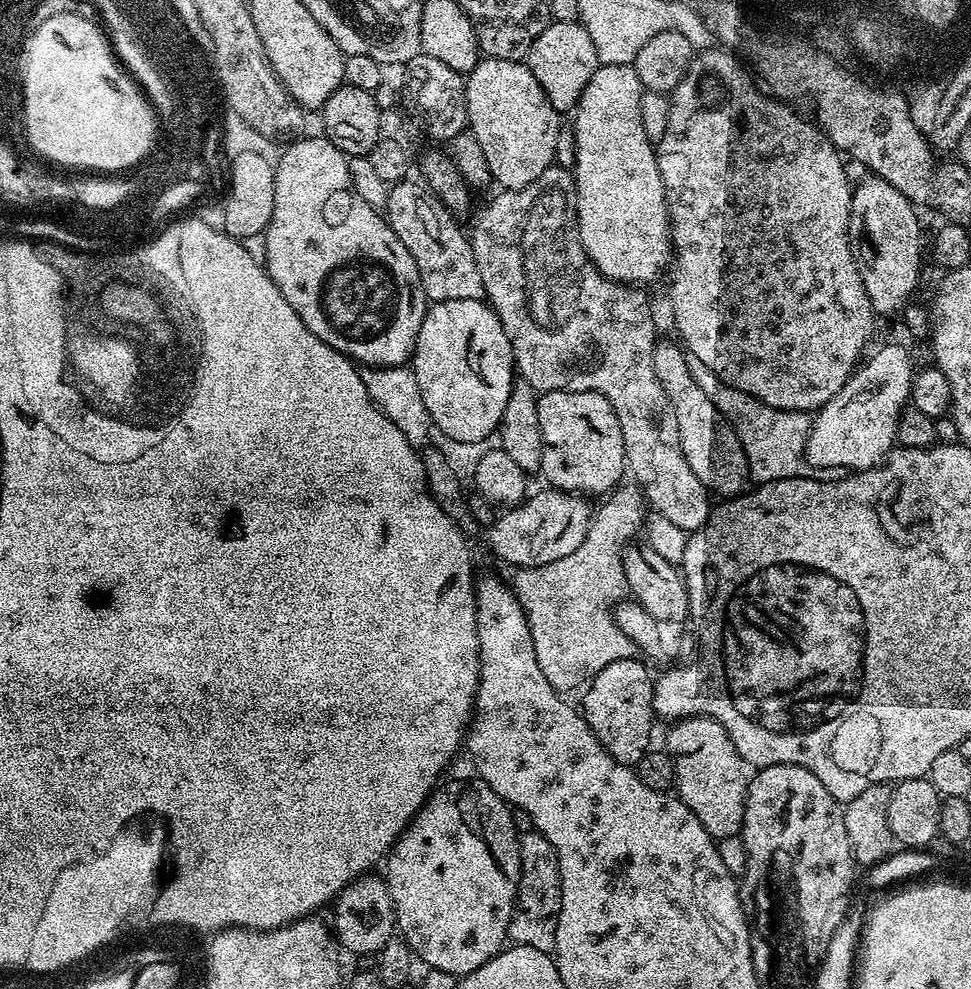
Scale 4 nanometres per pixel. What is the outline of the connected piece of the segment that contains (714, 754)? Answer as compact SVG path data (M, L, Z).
M688 716L677 720L668 732L666 751L674 758L675 795L680 797L702 822L702 826L711 834L712 839L739 836L736 825L736 755L738 750L730 742L730 734L722 730L718 722L708 716Z

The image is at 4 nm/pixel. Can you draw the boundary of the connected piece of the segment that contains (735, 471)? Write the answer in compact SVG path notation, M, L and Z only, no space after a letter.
M672 338L657 339L654 346L654 378L658 378L666 398L670 398L670 406L674 406L674 418L678 418L678 442L682 446L682 458L686 458L690 470L694 470L698 482L702 482L702 486L708 489L709 493L716 495L717 492L720 498L735 498L745 491L744 483L749 483L750 480L746 450L742 450L742 442L732 429L729 417L720 412L718 406L706 394L706 390L702 390L702 386L694 382L690 366L686 366L688 355L685 349L675 339L668 339Z

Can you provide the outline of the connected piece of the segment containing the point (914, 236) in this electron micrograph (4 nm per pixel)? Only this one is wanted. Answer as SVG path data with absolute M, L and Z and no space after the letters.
M865 175L865 180L852 189L852 213L848 235L852 237L852 256L856 260L858 270L862 274L862 282L866 286L866 294L872 303L873 313L888 316L891 312L903 313L908 307L916 287L920 284L920 255L924 252L924 240L920 237L920 220L916 205L912 204L890 182L881 176Z

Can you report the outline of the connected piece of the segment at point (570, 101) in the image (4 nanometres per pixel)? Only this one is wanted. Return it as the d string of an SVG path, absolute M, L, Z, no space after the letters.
M579 22L549 23L548 28L534 38L526 63L534 78L538 78L538 86L542 86L548 101L561 114L571 113L575 109L582 90L586 90L586 82L590 82L594 70L601 65L590 34Z

